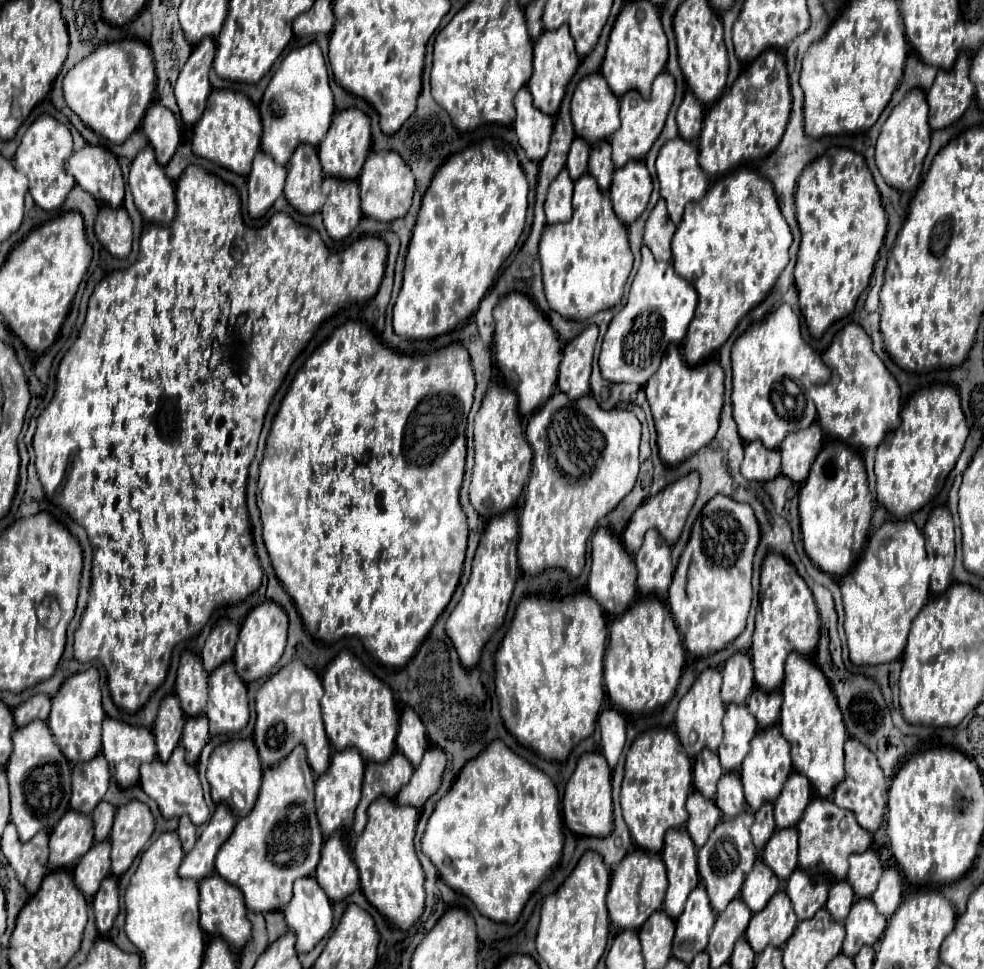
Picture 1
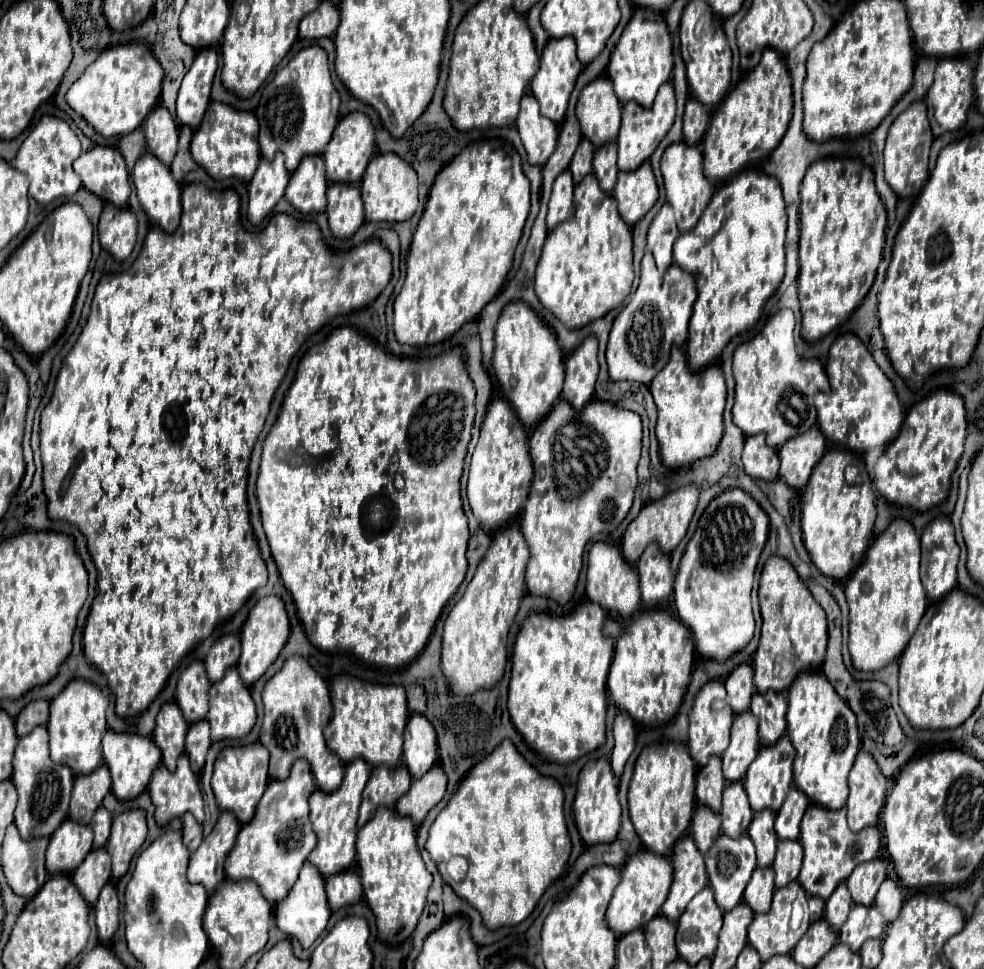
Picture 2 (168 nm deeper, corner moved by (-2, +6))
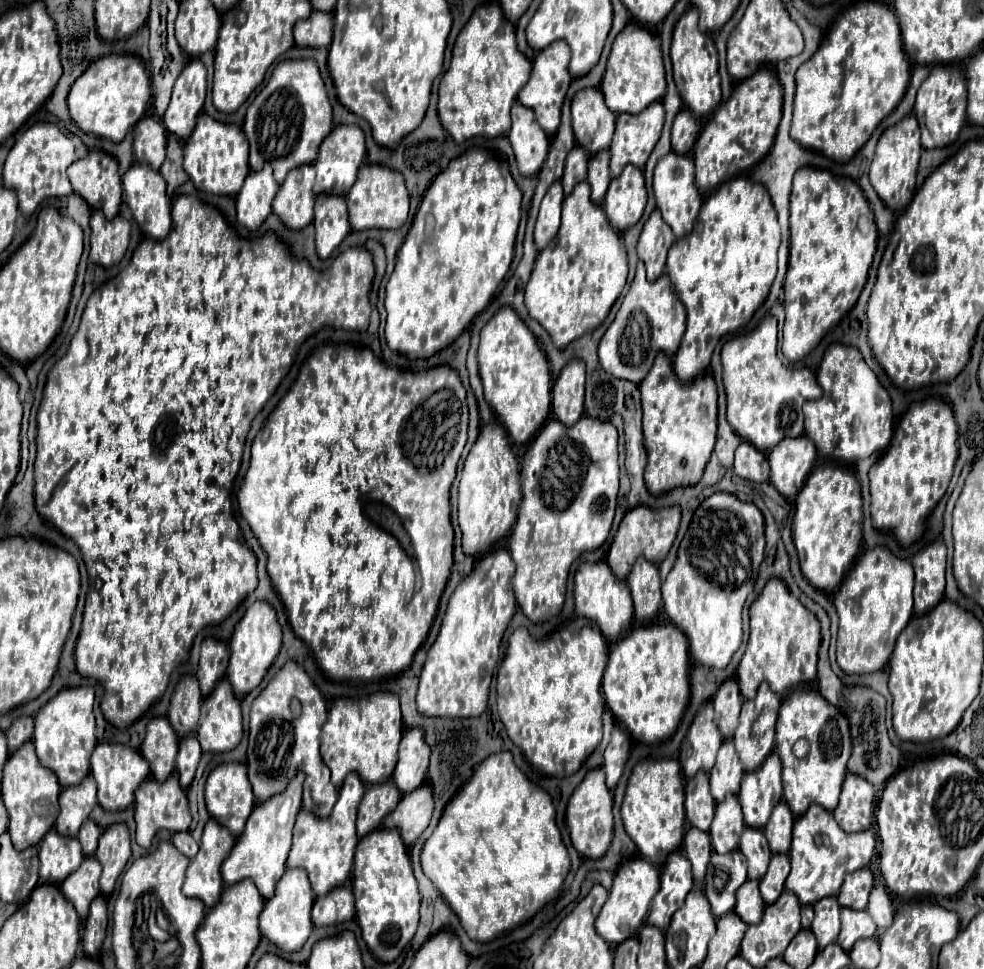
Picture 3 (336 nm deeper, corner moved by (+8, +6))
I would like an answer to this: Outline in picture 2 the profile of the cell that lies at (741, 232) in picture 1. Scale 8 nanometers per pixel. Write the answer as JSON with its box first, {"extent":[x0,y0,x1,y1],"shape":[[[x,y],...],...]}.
{"extent":[673,170,787,370],"shape":[[[743,170],[717,188],[707,210],[703,210],[699,224],[691,232],[685,232],[677,238],[673,246],[673,260],[681,270],[695,278],[697,286],[697,300],[693,306],[687,340],[687,358],[691,370],[701,370],[703,366],[713,364],[733,336],[747,332],[759,320],[767,298],[779,288],[785,276],[785,232],[787,214],[777,178]]]}

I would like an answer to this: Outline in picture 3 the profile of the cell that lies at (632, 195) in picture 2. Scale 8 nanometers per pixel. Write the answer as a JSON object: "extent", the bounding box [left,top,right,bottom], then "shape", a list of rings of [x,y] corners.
{"extent":[605,166,647,232],"shape":[[[625,166],[621,176],[613,178],[605,194],[605,214],[617,232],[637,224],[647,204],[647,188],[641,168]]]}

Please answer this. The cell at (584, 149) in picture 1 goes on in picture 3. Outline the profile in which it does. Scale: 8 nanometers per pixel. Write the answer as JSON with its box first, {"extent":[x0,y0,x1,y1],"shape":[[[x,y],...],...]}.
{"extent":[561,146,589,196],"shape":[[[575,146],[567,154],[567,158],[565,158],[565,172],[563,172],[563,178],[561,178],[565,196],[571,194],[573,186],[577,182],[581,182],[581,180],[587,178],[587,162],[589,162],[589,156],[585,154],[585,150],[581,146]]]}

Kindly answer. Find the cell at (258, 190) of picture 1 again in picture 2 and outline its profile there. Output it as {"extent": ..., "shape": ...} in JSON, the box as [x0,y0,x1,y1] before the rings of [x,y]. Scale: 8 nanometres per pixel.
{"extent":[247,154,289,224],"shape":[[[277,154],[275,160],[259,160],[257,172],[249,184],[249,210],[247,218],[251,224],[261,224],[275,204],[283,198],[289,182],[289,172],[285,170],[283,154]]]}

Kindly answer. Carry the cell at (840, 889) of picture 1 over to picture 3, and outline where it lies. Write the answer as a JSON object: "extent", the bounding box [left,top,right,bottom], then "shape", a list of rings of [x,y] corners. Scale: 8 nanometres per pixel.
{"extent":[811,896,839,948],"shape":[[[827,896],[827,898],[821,898],[815,906],[815,920],[811,924],[811,930],[817,938],[817,944],[819,948],[825,948],[827,944],[835,942],[837,940],[837,934],[839,934],[839,902],[835,896]]]}

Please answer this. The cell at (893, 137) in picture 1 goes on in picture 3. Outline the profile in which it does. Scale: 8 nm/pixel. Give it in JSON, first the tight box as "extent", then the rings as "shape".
{"extent":[869,114,921,210],"shape":[[[915,114],[905,116],[901,122],[897,122],[895,126],[889,126],[875,148],[875,156],[871,162],[871,170],[869,170],[869,178],[871,184],[875,188],[875,192],[879,194],[879,198],[883,200],[883,204],[891,210],[901,210],[903,206],[907,206],[907,202],[911,200],[913,192],[915,192],[915,176],[917,176],[917,164],[919,164],[919,156],[921,156],[921,142],[919,142],[919,124]]]}

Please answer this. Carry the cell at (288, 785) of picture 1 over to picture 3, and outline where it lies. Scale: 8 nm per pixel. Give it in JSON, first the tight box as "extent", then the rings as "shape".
{"extent":[221,770,305,900],"shape":[[[297,770],[297,774],[293,776],[293,780],[289,782],[289,786],[283,792],[267,798],[265,802],[259,802],[253,808],[251,816],[247,818],[245,830],[235,838],[233,850],[221,864],[221,876],[223,876],[225,884],[233,884],[233,882],[251,878],[263,898],[269,900],[275,894],[275,886],[287,870],[287,854],[291,848],[291,830],[295,824],[295,816],[301,810],[303,782],[305,782],[305,774],[301,770]]]}

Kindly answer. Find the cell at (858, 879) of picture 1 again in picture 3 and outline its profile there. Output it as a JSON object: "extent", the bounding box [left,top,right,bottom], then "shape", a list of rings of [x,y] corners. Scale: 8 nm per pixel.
{"extent":[837,868,873,910],"shape":[[[869,868],[855,870],[851,874],[845,874],[837,900],[841,902],[841,906],[865,910],[871,888],[873,888],[873,872]]]}

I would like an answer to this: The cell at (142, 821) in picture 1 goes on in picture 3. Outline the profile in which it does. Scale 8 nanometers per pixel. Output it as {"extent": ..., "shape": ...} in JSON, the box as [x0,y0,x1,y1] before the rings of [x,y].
{"extent":[95,824,131,894],"shape":[[[113,824],[109,826],[97,844],[95,858],[103,866],[101,874],[101,890],[105,894],[111,894],[115,888],[117,878],[123,874],[129,858],[131,858],[131,846],[129,846],[129,828],[127,824]]]}

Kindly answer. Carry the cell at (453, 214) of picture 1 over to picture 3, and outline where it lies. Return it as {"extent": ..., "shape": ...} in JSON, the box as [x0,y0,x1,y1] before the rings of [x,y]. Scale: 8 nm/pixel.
{"extent":[385,150,521,358],"shape":[[[467,150],[437,174],[415,214],[413,226],[397,252],[395,270],[387,282],[385,338],[391,350],[409,358],[429,358],[449,346],[473,318],[487,308],[497,286],[505,278],[521,218],[521,192],[501,160],[485,150]]]}

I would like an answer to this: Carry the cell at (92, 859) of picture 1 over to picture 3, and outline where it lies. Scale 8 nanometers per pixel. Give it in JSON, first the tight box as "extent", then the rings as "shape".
{"extent":[61,856,101,920],"shape":[[[87,856],[81,862],[81,866],[73,874],[69,874],[69,878],[65,878],[65,882],[61,884],[61,892],[69,902],[73,902],[81,920],[87,918],[91,900],[101,892],[99,876],[101,876],[101,864],[97,862],[97,858]]]}

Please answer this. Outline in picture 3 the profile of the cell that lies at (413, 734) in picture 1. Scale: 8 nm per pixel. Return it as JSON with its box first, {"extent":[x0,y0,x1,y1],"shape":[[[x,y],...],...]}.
{"extent":[393,728,431,794],"shape":[[[405,728],[403,740],[399,744],[399,760],[393,772],[393,782],[403,794],[425,782],[429,756],[431,754],[425,742],[425,732],[421,728]]]}

